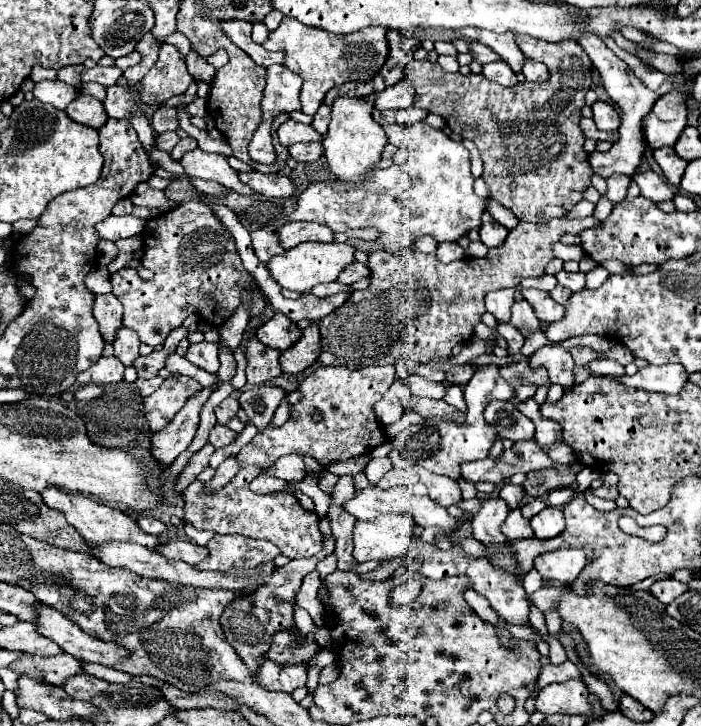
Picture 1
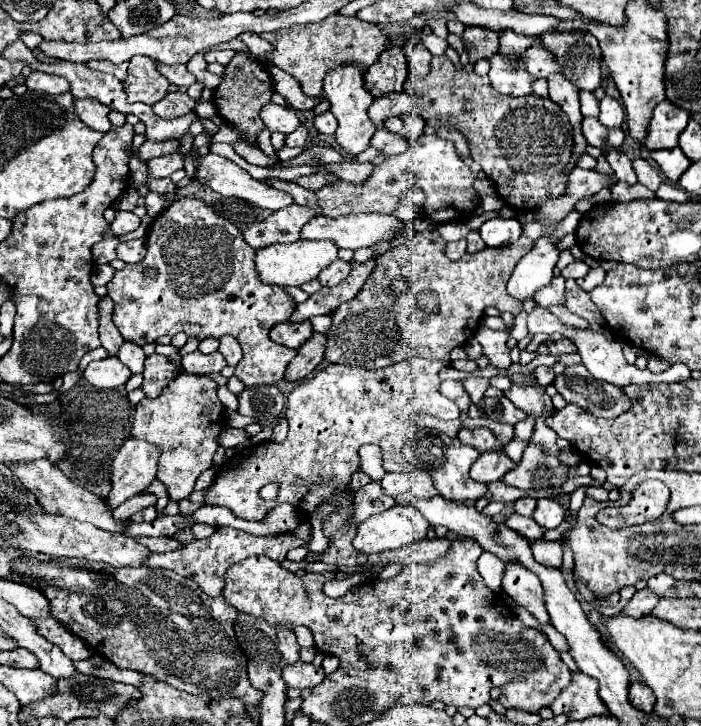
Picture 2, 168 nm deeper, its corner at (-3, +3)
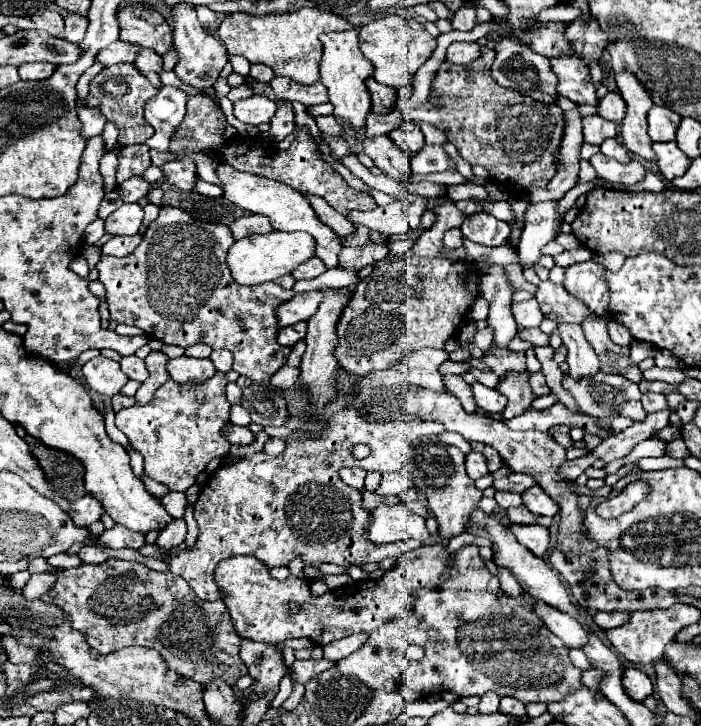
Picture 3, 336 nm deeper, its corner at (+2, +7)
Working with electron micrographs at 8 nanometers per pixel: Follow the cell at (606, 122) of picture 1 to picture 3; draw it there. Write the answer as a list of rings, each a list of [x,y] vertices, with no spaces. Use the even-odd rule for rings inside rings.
[[[609,92],[599,100],[599,116],[611,122],[621,122],[625,118],[625,100],[617,92]]]

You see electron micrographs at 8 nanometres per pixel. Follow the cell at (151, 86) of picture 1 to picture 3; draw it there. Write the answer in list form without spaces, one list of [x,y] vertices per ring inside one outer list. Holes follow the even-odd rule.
[[[117,64],[113,68],[103,68],[91,82],[89,82],[89,94],[85,96],[85,106],[91,106],[91,108],[99,108],[103,112],[103,116],[107,118],[107,122],[113,122],[117,128],[119,128],[119,138],[117,142],[121,146],[127,146],[127,144],[141,144],[141,142],[147,142],[147,138],[153,136],[153,128],[147,124],[145,116],[143,116],[143,108],[145,108],[145,102],[157,94],[157,88],[145,78],[139,74],[139,70],[133,66],[133,64]],[[109,78],[115,78],[117,82],[125,82],[127,84],[127,92],[123,96],[107,96],[103,92],[103,82],[109,80]]]

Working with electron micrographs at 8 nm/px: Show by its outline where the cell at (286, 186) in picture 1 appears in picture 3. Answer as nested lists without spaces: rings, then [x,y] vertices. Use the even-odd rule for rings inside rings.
[[[307,196],[307,200],[311,200],[311,206],[315,210],[315,214],[329,226],[337,232],[337,236],[345,242],[349,236],[355,234],[355,228],[353,224],[349,224],[349,220],[345,220],[345,216],[341,216],[339,212],[335,212],[327,202],[323,202],[321,198],[313,198],[313,196]]]

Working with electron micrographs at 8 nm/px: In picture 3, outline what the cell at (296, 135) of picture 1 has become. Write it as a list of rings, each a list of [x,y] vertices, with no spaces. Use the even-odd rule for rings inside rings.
[[[249,96],[249,98],[233,104],[233,114],[237,120],[241,120],[245,124],[259,126],[263,122],[271,122],[275,108],[277,108],[275,102],[265,96]]]

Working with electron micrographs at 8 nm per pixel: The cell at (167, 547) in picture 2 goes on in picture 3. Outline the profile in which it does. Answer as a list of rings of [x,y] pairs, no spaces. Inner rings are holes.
[[[115,524],[111,530],[105,530],[101,536],[99,536],[101,544],[105,544],[107,548],[135,548],[139,550],[143,544],[145,544],[145,536],[141,532],[133,532],[121,524]]]

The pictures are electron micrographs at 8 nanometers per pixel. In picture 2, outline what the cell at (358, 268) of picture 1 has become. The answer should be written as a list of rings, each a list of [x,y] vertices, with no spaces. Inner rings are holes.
[[[336,260],[334,264],[330,264],[328,268],[322,270],[322,274],[318,276],[318,280],[320,280],[324,286],[338,286],[338,284],[350,274],[350,268],[352,268],[352,262]]]

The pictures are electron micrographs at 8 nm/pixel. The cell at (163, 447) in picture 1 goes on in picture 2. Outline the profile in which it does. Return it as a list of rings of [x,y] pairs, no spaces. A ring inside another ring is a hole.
[[[130,438],[122,444],[112,462],[112,492],[106,498],[110,508],[144,492],[156,480],[158,456],[158,446],[138,438]]]

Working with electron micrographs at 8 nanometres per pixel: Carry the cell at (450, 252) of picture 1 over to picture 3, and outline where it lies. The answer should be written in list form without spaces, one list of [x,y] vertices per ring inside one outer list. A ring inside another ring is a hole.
[[[453,228],[453,230],[447,230],[445,232],[445,238],[443,238],[443,244],[447,246],[447,248],[459,248],[461,244],[463,244],[463,234],[461,234],[461,230],[459,228]]]

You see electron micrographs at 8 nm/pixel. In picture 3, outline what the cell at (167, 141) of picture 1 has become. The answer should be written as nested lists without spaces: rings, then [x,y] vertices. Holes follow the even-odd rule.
[[[145,144],[123,146],[119,150],[119,166],[115,172],[115,180],[117,180],[117,184],[121,184],[133,176],[143,174],[149,166],[151,166],[151,158],[149,158]]]

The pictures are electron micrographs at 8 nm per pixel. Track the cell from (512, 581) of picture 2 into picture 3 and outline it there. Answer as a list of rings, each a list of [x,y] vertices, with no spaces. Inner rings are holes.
[[[545,602],[535,604],[535,612],[545,622],[545,626],[555,636],[559,636],[569,648],[581,650],[587,644],[589,634],[585,630],[585,626],[581,626],[577,620],[573,620],[573,616],[565,616],[565,612],[557,612],[555,608],[547,606]]]

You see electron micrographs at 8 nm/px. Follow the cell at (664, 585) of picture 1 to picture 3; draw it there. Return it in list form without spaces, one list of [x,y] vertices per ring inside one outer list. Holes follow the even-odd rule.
[[[597,612],[593,616],[593,622],[601,628],[601,630],[609,630],[609,628],[617,628],[623,626],[629,620],[629,612]]]

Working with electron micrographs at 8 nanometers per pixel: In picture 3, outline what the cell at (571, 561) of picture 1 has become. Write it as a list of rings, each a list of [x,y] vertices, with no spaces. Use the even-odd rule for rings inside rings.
[[[511,524],[519,544],[529,548],[535,556],[545,556],[549,550],[549,530],[539,524]]]

